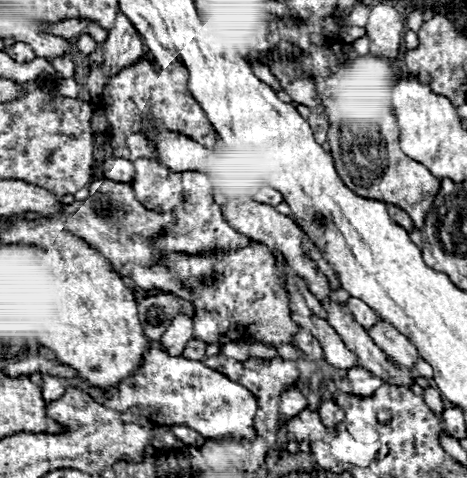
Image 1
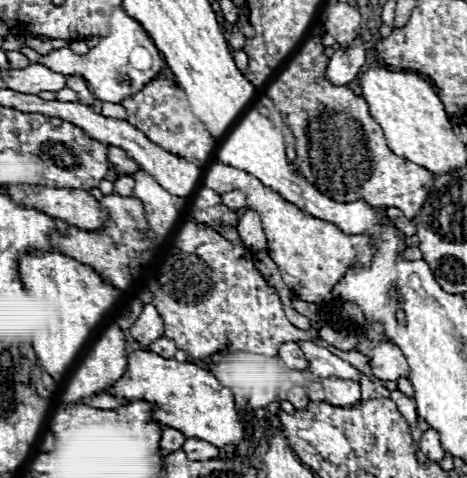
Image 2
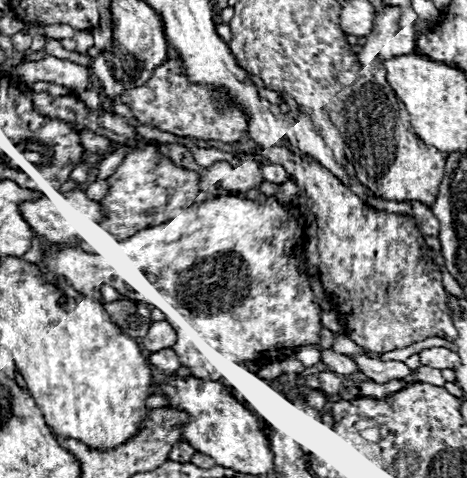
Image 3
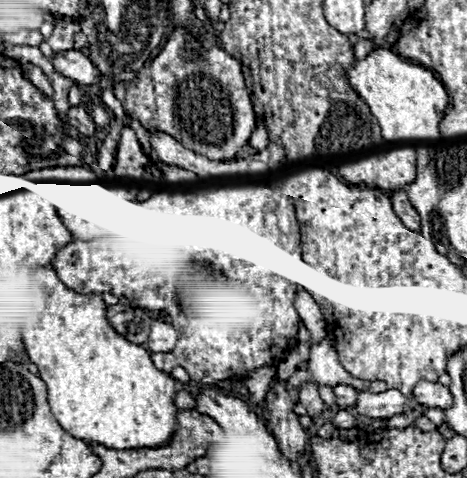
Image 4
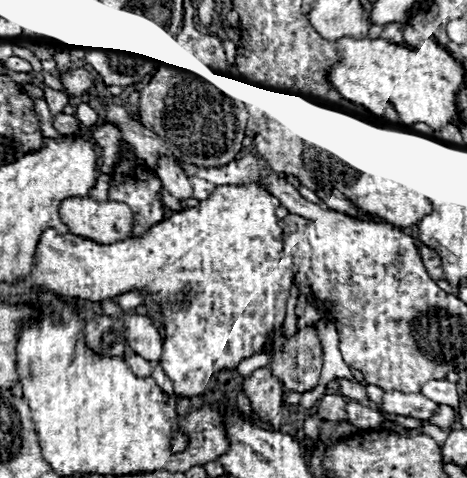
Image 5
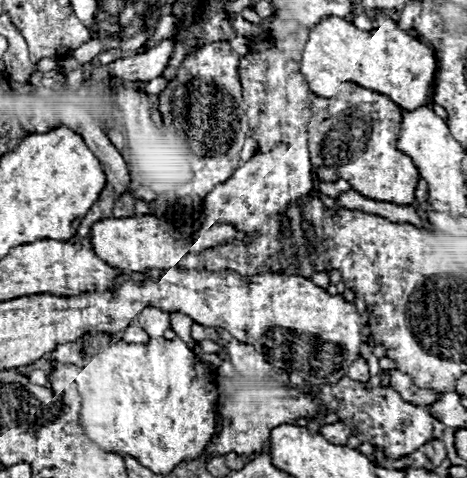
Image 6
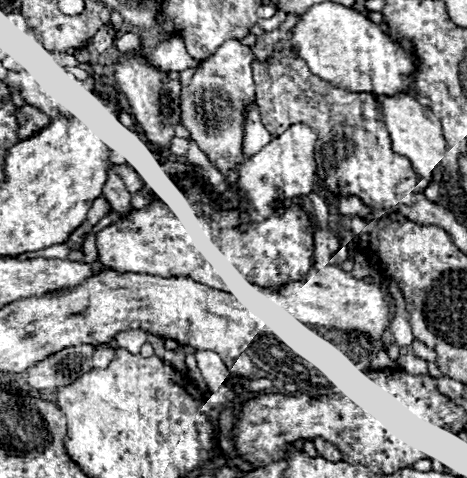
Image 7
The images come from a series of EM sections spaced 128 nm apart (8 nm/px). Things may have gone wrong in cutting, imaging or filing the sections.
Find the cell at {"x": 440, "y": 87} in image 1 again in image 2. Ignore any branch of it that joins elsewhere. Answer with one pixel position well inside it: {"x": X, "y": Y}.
{"x": 442, "y": 45}

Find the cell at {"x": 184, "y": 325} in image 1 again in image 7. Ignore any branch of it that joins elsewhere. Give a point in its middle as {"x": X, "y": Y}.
{"x": 133, "y": 341}

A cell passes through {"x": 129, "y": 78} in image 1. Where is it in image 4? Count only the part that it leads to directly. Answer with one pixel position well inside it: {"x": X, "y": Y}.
{"x": 207, "y": 105}

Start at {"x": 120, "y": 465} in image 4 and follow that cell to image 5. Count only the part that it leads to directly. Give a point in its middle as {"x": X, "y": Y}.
{"x": 206, "y": 442}

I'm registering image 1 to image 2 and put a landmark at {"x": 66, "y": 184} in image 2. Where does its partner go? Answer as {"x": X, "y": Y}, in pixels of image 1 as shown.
{"x": 48, "y": 185}

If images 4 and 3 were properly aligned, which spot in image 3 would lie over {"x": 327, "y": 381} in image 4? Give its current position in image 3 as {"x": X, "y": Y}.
{"x": 341, "y": 358}

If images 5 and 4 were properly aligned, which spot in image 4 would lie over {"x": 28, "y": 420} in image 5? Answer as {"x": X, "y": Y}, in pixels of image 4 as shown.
{"x": 48, "y": 396}

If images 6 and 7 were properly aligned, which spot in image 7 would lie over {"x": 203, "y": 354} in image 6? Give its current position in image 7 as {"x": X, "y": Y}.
{"x": 179, "y": 378}

